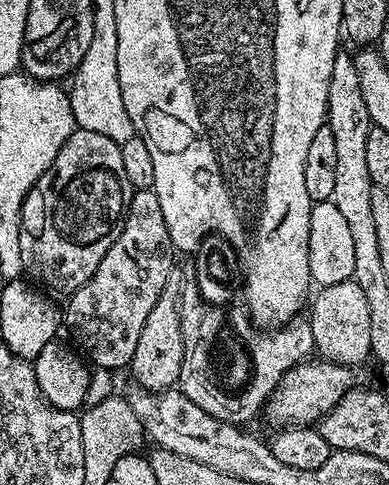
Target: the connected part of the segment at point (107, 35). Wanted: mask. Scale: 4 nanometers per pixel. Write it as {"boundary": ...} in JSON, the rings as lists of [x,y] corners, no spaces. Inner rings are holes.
{"boundary":[[[94,21],[93,38],[86,49],[68,89],[71,107],[79,128],[95,131],[115,142],[122,143],[135,136],[130,115],[126,114],[118,81],[118,27],[117,21]]]}

